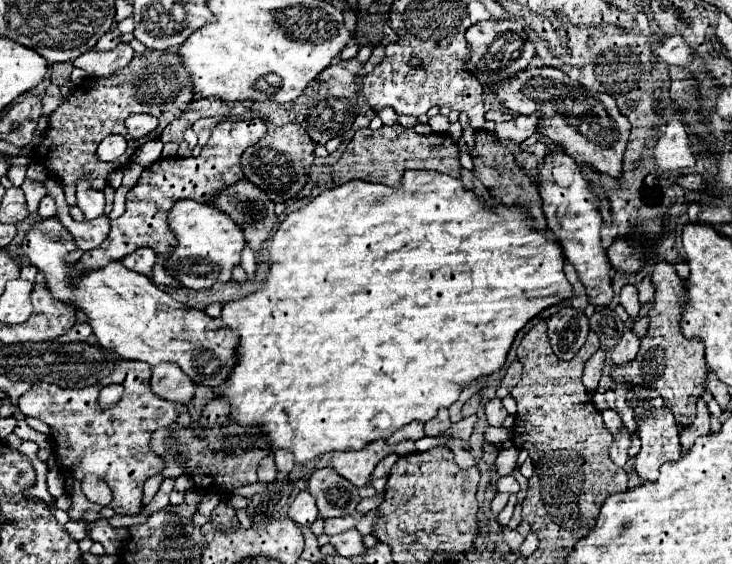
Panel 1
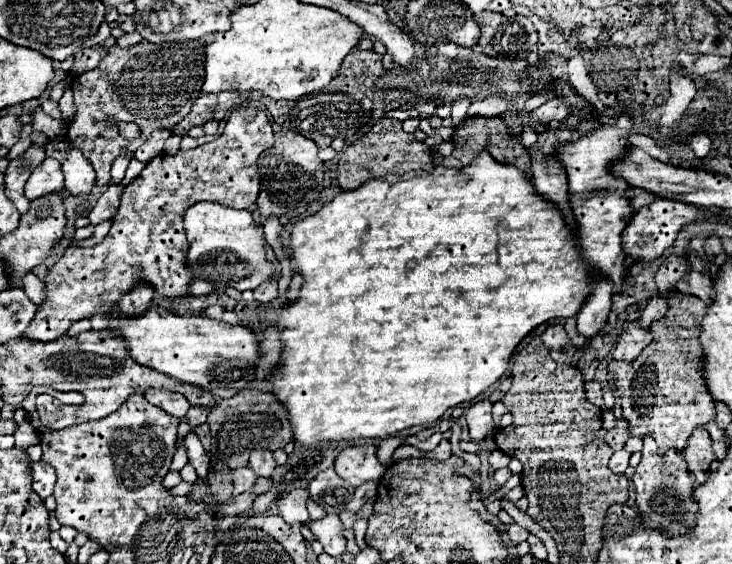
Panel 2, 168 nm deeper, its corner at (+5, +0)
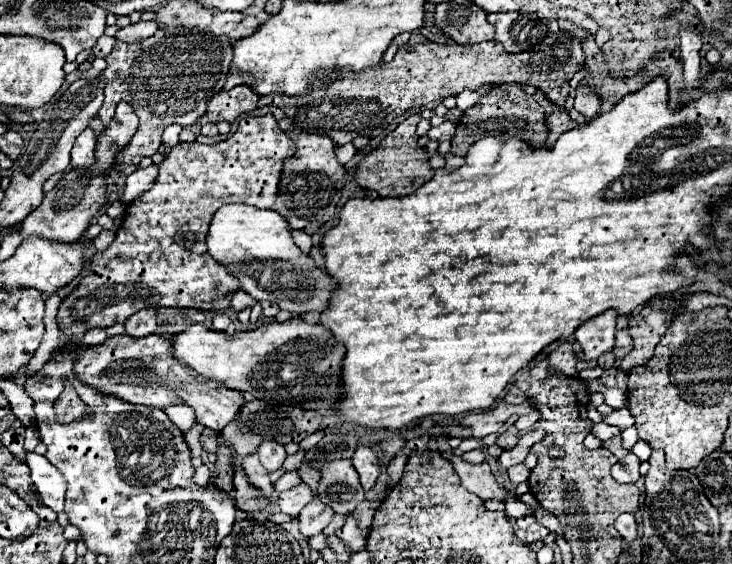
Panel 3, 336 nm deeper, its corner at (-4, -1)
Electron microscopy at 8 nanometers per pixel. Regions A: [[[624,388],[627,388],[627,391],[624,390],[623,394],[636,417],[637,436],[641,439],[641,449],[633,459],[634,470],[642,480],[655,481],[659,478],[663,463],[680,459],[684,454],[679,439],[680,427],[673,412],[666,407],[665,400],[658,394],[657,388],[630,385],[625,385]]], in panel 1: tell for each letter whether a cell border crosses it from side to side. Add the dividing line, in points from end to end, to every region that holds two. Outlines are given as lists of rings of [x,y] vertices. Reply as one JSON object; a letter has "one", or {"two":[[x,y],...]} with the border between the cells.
{"A":"one"}

